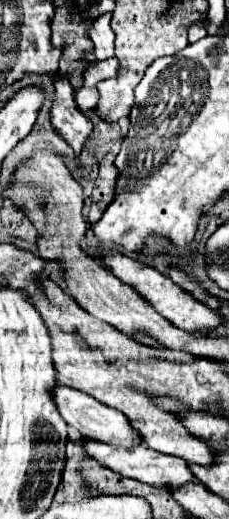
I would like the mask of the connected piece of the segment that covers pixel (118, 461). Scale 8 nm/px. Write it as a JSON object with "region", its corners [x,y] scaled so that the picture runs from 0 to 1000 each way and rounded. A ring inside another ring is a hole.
{"region":[[[371,844],[345,848],[345,855],[362,855],[380,879],[397,879],[406,886],[441,890],[450,898],[555,917],[555,921],[590,921],[668,936],[738,936],[738,940],[790,940],[817,929],[843,929],[852,917],[825,906],[825,894],[799,882],[773,879],[738,879],[738,875],[694,875],[686,867],[642,863],[633,855],[607,859],[607,867],[485,867],[485,859],[450,859],[441,852],[380,852]]]}

